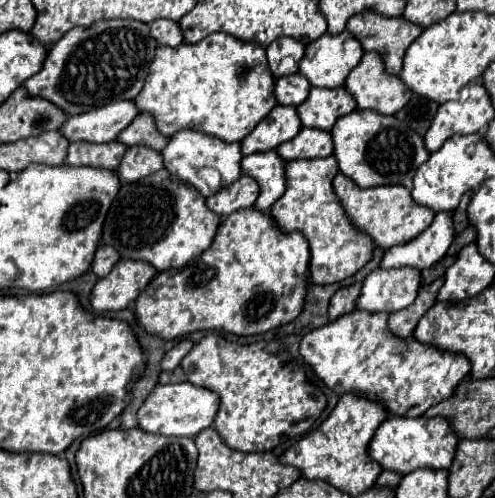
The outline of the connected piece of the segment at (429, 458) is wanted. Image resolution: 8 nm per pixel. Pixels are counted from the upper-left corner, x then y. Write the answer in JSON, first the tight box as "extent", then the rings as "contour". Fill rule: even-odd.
{"extent":[370,417,460,475],"contour":[[[388,417],[376,431],[370,443],[370,457],[378,461],[386,471],[398,471],[402,475],[412,473],[420,467],[448,469],[456,455],[460,437],[450,427],[446,417]]]}

